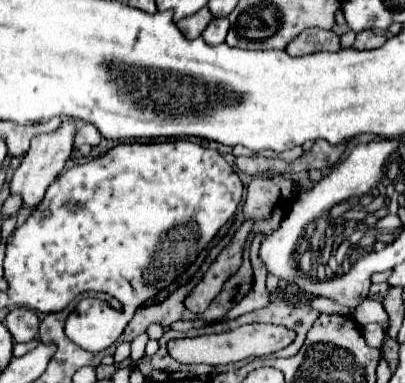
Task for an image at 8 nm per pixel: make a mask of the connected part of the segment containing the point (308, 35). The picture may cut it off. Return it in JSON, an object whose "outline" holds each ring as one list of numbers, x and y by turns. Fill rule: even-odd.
{"outline":[[308,28,286,46,286,52,290,56,304,56,304,54,314,54,322,50,328,50,328,52,340,50,340,38,332,30]]}

